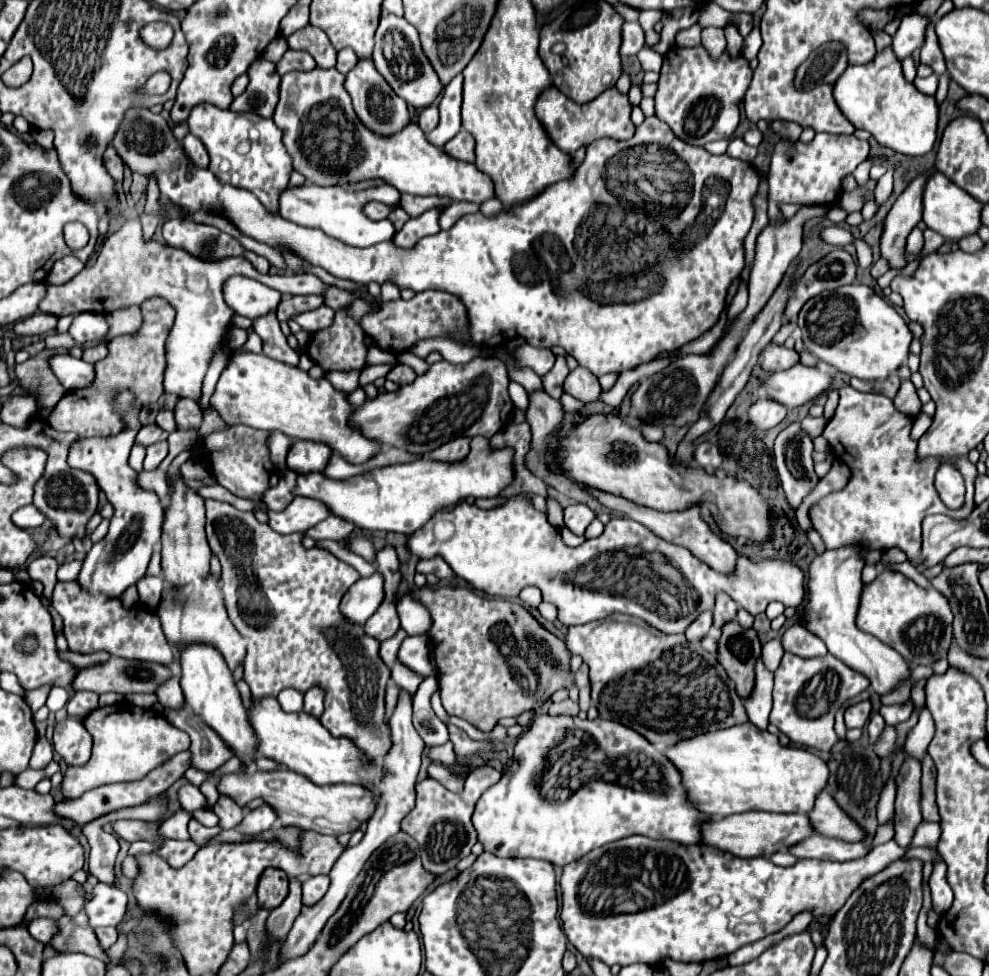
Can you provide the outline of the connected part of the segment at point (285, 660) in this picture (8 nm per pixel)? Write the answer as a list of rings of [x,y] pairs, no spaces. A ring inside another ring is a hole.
[[[205,500],[207,508],[207,540],[217,554],[223,568],[223,596],[231,622],[239,634],[247,640],[245,656],[245,682],[253,696],[273,696],[283,688],[294,688],[305,693],[312,687],[325,690],[325,712],[319,718],[321,724],[333,732],[333,736],[351,736],[355,744],[363,748],[371,758],[383,760],[393,742],[389,722],[385,720],[385,688],[391,678],[391,670],[379,656],[379,640],[365,634],[361,624],[347,620],[341,610],[341,598],[359,578],[359,572],[321,548],[305,550],[301,546],[303,534],[281,536],[267,524],[257,522],[253,512],[241,512],[227,502]]]

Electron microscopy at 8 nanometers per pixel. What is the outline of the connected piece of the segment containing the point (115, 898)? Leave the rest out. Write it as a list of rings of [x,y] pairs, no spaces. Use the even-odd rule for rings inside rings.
[[[97,883],[91,892],[91,900],[85,904],[85,912],[89,918],[89,926],[117,926],[123,920],[127,908],[127,894],[120,889]]]

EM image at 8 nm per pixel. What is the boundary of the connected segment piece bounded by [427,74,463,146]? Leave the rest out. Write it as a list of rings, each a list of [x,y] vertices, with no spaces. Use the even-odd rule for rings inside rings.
[[[457,74],[447,86],[439,102],[439,126],[427,134],[437,146],[445,146],[461,130],[461,84],[463,76]]]

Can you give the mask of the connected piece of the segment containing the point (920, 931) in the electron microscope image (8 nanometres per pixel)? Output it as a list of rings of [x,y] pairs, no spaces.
[[[922,884],[923,889],[923,906],[917,919],[917,937],[928,948],[936,947],[936,932],[927,925],[927,913],[932,908],[932,899],[929,885]]]

